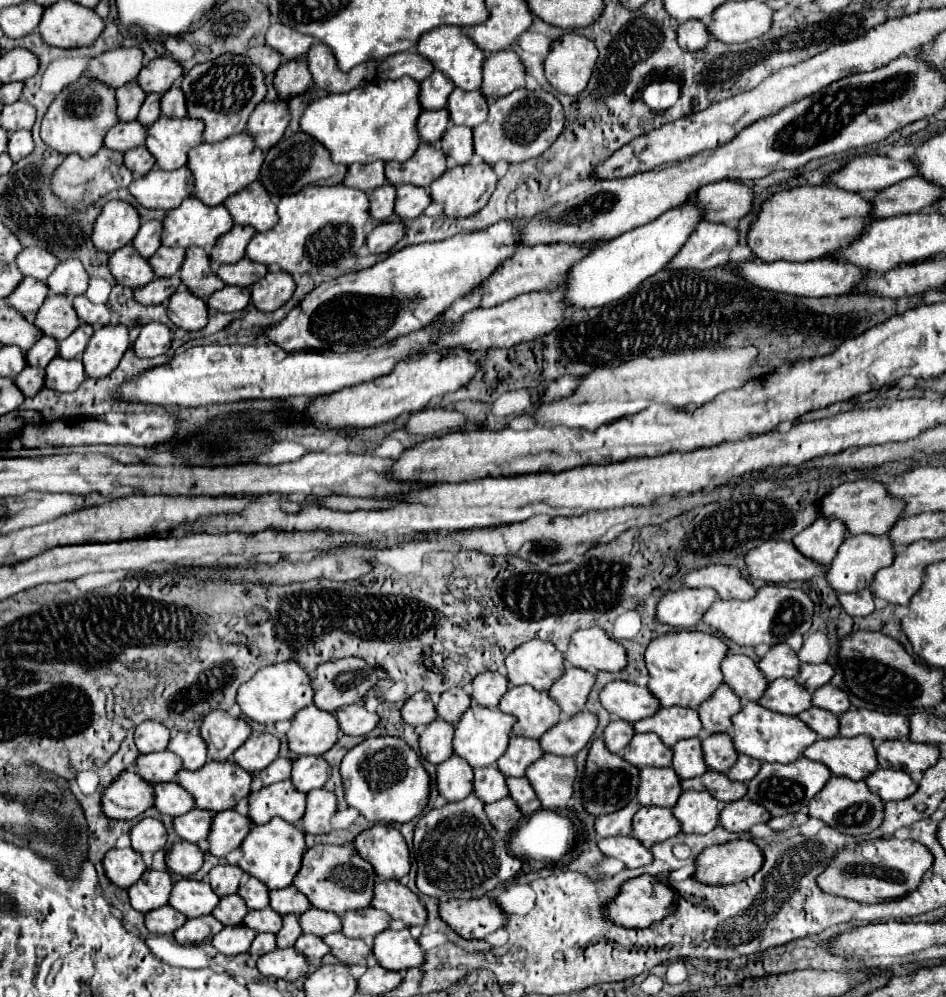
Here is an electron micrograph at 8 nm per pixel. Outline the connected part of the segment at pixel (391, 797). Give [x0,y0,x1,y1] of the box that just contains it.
[340,736,430,822]

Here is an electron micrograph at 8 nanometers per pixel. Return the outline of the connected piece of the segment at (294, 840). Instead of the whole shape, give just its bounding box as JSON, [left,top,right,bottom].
[238,818,306,890]

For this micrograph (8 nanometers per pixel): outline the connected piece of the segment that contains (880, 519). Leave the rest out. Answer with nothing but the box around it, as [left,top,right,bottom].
[822,480,906,536]

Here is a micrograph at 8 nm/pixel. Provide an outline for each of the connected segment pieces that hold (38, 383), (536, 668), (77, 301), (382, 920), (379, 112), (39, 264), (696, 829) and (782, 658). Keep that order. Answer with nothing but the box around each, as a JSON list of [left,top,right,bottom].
[[16,366,44,396],[506,640,564,690],[74,296,110,326],[342,906,392,938],[300,76,422,166],[16,246,60,280],[672,790,722,834],[758,642,800,682]]

